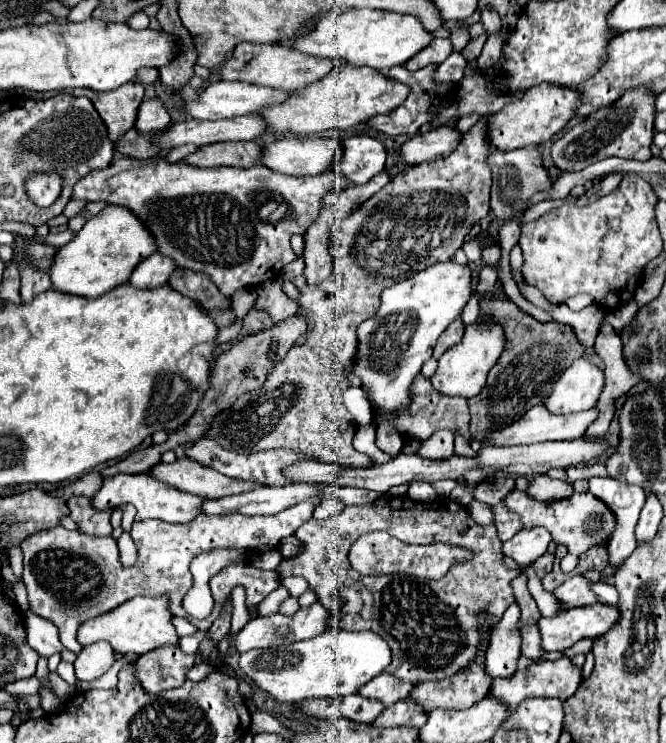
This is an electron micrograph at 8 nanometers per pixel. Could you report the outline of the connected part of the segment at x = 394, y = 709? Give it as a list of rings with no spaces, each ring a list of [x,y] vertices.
[[[408,698],[398,700],[394,706],[388,706],[380,718],[376,718],[374,726],[422,726],[426,722],[426,714],[422,714],[422,706],[418,702],[410,702]]]

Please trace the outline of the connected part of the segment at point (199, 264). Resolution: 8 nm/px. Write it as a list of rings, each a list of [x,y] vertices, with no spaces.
[[[120,158],[108,168],[90,172],[82,178],[74,186],[72,198],[84,198],[88,202],[104,200],[134,210],[138,216],[148,220],[148,228],[158,242],[160,254],[174,258],[182,268],[208,274],[218,290],[230,298],[238,288],[266,282],[268,272],[268,280],[276,278],[286,264],[296,260],[290,248],[290,236],[304,234],[314,224],[318,210],[322,210],[322,198],[334,190],[336,178],[337,175],[331,171],[302,178],[284,176],[262,164],[252,168],[196,168],[186,162],[168,162],[166,158]]]

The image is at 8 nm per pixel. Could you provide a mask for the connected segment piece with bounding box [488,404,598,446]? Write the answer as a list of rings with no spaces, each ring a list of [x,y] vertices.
[[[538,404],[532,410],[528,410],[518,422],[492,432],[488,436],[490,444],[496,446],[512,446],[512,444],[534,444],[534,442],[546,442],[546,440],[576,440],[582,438],[586,428],[598,418],[598,408],[590,408],[584,412],[574,412],[574,414],[550,414],[550,410],[546,410],[546,406]]]

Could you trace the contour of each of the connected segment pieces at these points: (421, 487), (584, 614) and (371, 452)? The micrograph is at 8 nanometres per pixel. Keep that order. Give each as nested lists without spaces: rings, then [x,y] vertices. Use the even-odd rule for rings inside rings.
[[[412,482],[410,484],[410,490],[408,490],[408,496],[412,500],[418,500],[418,502],[430,502],[436,498],[436,490],[430,486],[430,484],[422,484],[422,482]]]
[[[602,602],[566,610],[554,618],[540,618],[538,628],[542,634],[542,648],[546,652],[562,652],[582,638],[594,640],[596,636],[610,632],[610,628],[618,624],[618,618],[618,606]]]
[[[373,424],[357,426],[356,434],[353,438],[353,446],[358,452],[368,455],[376,464],[381,465],[392,460],[392,456],[378,449],[375,443],[375,436]]]

